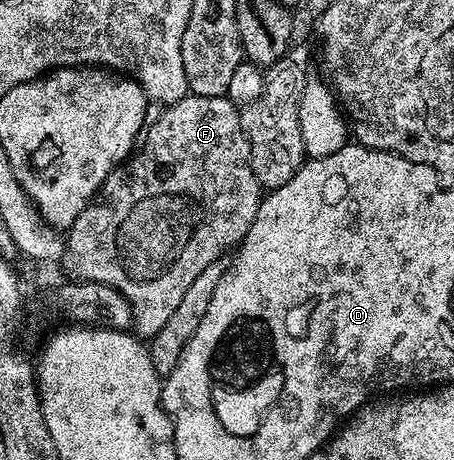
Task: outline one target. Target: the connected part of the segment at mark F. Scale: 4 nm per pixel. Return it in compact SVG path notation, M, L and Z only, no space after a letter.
M189 94L178 102L167 105L163 114L158 118L158 122L147 125L138 147L129 155L127 161L119 164L104 179L104 184L100 187L99 192L84 207L82 214L78 214L78 218L72 223L71 228L67 229L66 247L62 260L63 263L68 263L68 268L73 272L73 277L76 280L89 280L106 286L114 286L114 290L118 290L118 294L122 294L126 298L126 302L130 302L132 328L135 335L148 342L158 334L158 330L162 330L162 326L166 326L170 314L174 314L174 309L178 307L178 302L182 302L186 290L190 290L190 286L194 286L194 278L198 278L198 274L202 274L202 270L206 270L206 266L210 266L210 262L231 253L244 239L258 214L261 199L262 189L260 183L254 178L254 170L250 166L248 139L244 133L244 127L240 124L240 112L237 105L231 104L227 95L193 96Z

